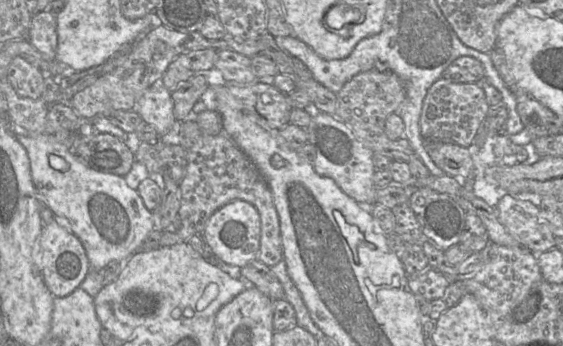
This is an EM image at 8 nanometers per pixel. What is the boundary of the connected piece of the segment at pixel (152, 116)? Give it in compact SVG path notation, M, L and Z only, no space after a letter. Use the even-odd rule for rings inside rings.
M158 81L145 91L137 103L143 121L151 124L162 137L176 126L171 93Z

